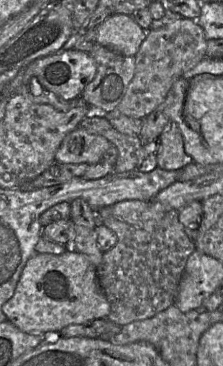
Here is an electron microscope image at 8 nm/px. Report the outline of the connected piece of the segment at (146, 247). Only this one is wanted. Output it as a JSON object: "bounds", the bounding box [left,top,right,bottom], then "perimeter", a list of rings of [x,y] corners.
{"bounds":[96,210,196,327],"perimeter":[[[168,210],[153,230],[140,229],[114,217],[99,218],[99,223],[117,235],[116,245],[103,254],[102,261],[96,268],[100,285],[110,303],[111,311],[107,318],[122,327],[151,318],[174,305],[188,257],[196,249],[195,242],[187,236],[179,222],[178,210]]]}

